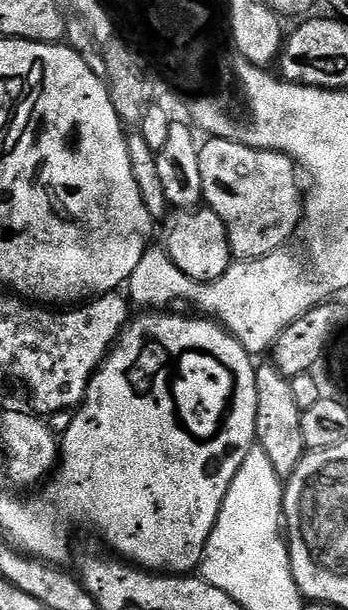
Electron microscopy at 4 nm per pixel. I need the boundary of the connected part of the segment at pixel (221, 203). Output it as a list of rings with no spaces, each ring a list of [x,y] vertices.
[[[213,137],[204,142],[199,145],[203,200],[227,225],[232,254],[251,261],[278,253],[295,237],[295,228],[305,217],[305,197],[301,189],[299,193],[295,162],[283,153],[251,149],[241,141]]]

